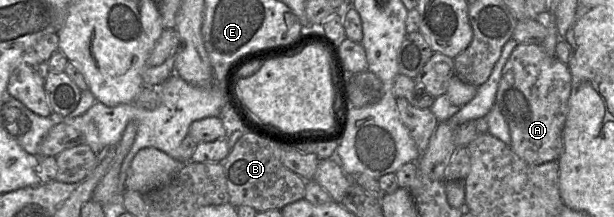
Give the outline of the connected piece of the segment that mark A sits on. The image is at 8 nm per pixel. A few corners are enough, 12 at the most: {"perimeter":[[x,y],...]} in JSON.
{"perimeter":[[518,44],[495,104],[532,165],[563,150],[572,78],[539,44]]}

